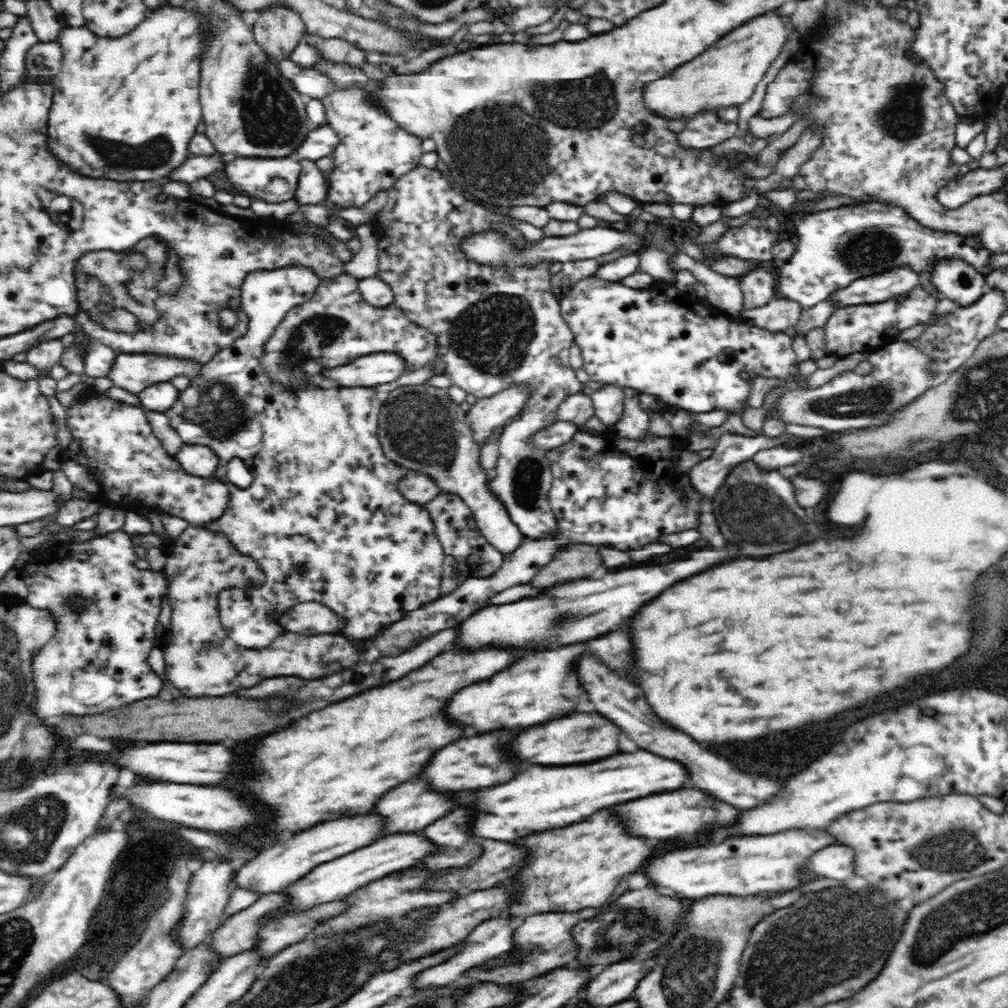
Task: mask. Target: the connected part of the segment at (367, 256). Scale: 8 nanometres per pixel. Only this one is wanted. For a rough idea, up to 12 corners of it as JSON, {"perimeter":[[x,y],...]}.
{"perimeter":[[372,225],[357,227],[361,248],[344,273],[374,278],[380,252]]}

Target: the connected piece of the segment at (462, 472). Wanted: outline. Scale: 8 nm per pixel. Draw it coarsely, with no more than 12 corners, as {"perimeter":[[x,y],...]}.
{"perimeter":[[448,389],[382,399],[391,461],[473,512],[507,559],[526,538],[487,486],[481,447]]}

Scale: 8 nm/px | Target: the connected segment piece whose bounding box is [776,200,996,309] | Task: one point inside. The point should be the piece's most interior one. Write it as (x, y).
(836, 247)

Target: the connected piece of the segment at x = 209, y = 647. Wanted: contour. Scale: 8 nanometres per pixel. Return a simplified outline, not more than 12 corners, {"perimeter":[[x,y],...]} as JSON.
{"perimeter":[[222,532],[167,548],[165,676],[223,697],[274,676],[326,678],[364,662],[342,636],[229,638],[219,593],[263,570]]}

